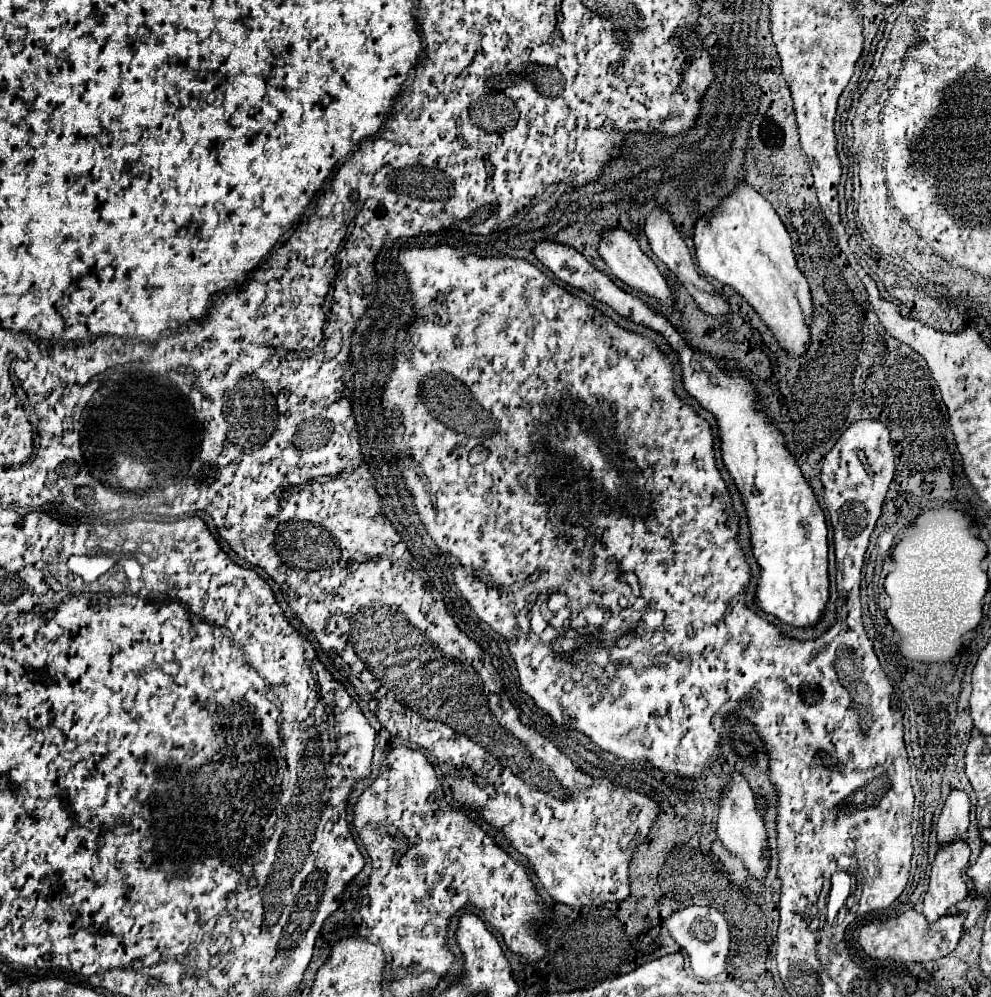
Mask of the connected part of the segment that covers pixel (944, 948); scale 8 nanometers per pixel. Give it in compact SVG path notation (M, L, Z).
M909 909L901 913L899 917L879 921L879 923L869 923L861 929L859 933L859 943L865 949L867 955L875 959L893 959L893 961L933 961L949 955L955 945L959 943L963 931L963 919L959 915L943 915L937 919L937 923L927 923L925 915L917 913L915 909Z

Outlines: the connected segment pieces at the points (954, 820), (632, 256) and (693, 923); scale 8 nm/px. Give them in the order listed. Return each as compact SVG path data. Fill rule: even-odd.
M951 791L937 821L939 843L963 839L969 827L969 797L965 791Z
M613 229L613 231L605 231L603 233L603 239L601 239L601 245L599 245L599 253L601 257L605 259L605 263L609 265L611 273L621 279L625 285L629 285L631 289L635 291L641 291L641 293L647 293L649 297L657 299L661 305L667 305L667 307L675 307L675 297L671 295L671 289L665 281L665 277L657 271L655 263L641 251L639 243L623 229Z
M687 907L683 911L675 911L667 919L667 929L671 937L687 949L691 955L691 965L695 969L695 975L701 977L703 981L713 981L717 975L725 971L727 965L727 955L731 947L731 933L725 917L713 909L713 907Z

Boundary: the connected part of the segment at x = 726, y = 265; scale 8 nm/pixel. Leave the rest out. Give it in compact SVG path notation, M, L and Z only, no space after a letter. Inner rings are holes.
M741 183L731 197L721 201L721 207L711 219L703 217L697 221L695 253L699 269L723 285L733 287L753 307L791 359L807 353L813 317L809 283L797 267L785 225L763 195L751 185Z

